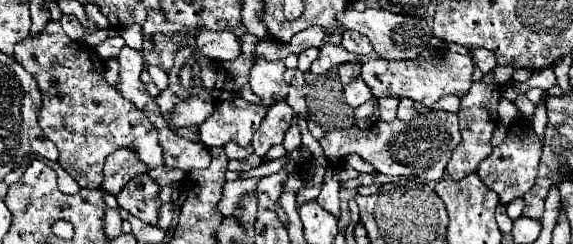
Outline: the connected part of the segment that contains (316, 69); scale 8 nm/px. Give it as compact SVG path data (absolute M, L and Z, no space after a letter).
M325 43L323 47L321 47L321 55L313 61L313 65L311 65L311 73L313 75L321 75L321 73L325 73L325 71L329 71L329 69L333 69L333 67L337 67L337 65L343 65L343 63L349 63L349 61L359 61L359 57L357 55L353 55L353 53L347 53L343 47L339 47L339 45L331 45L331 43Z

